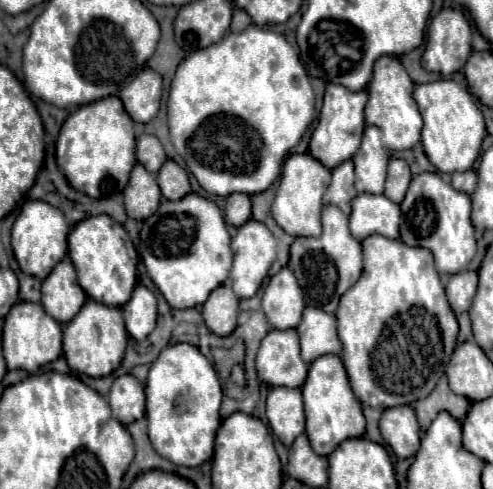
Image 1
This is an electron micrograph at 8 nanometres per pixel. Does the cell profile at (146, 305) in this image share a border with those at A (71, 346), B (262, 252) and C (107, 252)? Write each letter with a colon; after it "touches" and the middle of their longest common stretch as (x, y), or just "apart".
A: touches (124, 321)
B: apart
C: touches (130, 295)

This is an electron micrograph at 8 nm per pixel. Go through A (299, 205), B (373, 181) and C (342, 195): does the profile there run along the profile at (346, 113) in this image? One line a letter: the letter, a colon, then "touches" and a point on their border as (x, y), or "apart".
A: touches (318, 160)
B: touches (359, 142)
C: touches (341, 162)

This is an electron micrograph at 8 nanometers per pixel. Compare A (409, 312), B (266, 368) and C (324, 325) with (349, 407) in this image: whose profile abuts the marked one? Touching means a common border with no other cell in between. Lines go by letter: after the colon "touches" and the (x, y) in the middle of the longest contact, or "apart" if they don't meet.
A: touches (349, 381)
B: touches (305, 377)
C: touches (323, 355)

